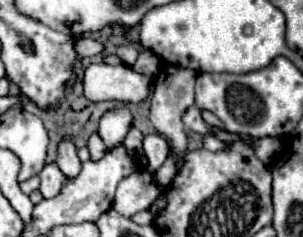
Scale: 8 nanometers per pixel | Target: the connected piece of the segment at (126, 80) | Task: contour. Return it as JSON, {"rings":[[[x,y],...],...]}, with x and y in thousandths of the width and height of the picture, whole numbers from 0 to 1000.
{"rings":[[[300,266],[274,308],[274,392],[294,426],[465,435],[498,392],[498,333],[413,274]]]}

